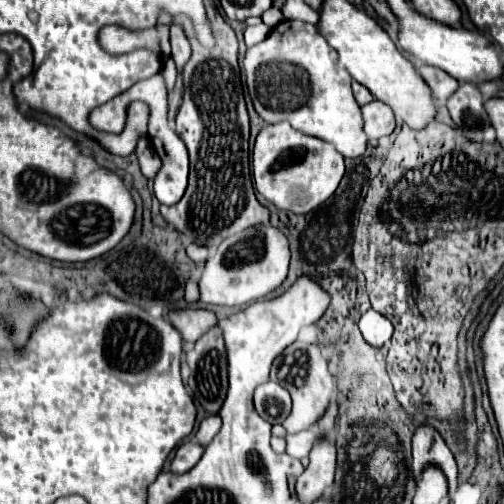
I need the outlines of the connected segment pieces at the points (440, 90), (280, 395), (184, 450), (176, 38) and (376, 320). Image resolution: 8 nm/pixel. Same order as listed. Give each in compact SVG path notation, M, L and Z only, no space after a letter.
M422 64L418 72L420 72L420 76L426 80L426 84L432 88L434 98L436 98L438 102L446 102L446 100L452 96L452 92L458 88L458 80L450 78L446 72L442 72L442 70L434 68L434 66Z
M266 382L256 388L254 406L270 424L282 424L290 414L290 394L280 384Z
M184 442L176 450L176 456L174 456L172 466L170 466L172 472L176 472L176 474L188 472L190 468L194 468L198 464L202 454L204 454L204 446L202 444L198 444L198 442Z
M176 22L170 24L170 42L172 42L172 60L176 62L178 72L182 72L186 62L190 60L192 50L190 50L190 42L188 42L182 26Z
M368 310L366 314L362 314L360 318L360 332L364 336L364 340L374 346L374 348L382 348L390 342L392 338L392 324L388 318L384 318L382 314L378 314L376 310Z

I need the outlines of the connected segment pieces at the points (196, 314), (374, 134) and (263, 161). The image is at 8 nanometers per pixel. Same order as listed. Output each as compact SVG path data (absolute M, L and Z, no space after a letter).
M186 308L186 310L172 310L170 322L182 334L182 340L186 344L194 344L218 320L216 320L216 314L212 310Z
M372 100L370 104L362 106L362 114L364 114L364 132L370 140L378 140L382 136L390 136L396 128L394 122L394 112L390 106L386 106L380 100Z
M266 124L256 136L252 150L252 174L256 190L274 206L306 214L328 200L344 176L344 158L324 140L306 136L290 124Z

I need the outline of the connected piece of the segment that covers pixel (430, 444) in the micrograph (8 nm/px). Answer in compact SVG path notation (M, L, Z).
M418 426L414 436L412 436L412 474L420 476L420 472L428 464L438 464L442 472L448 478L450 494L456 490L456 480L458 480L458 468L454 454L446 446L444 438L432 428L432 426Z

